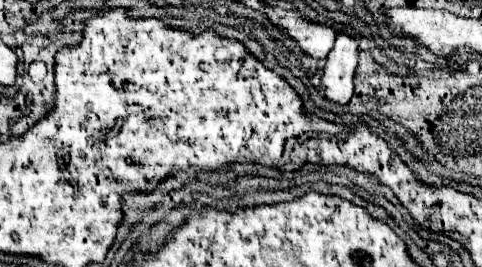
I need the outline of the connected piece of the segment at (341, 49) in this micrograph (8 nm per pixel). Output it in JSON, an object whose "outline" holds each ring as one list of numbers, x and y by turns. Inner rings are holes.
{"outline":[[340,32,336,44,328,54,328,62,322,74,322,86,328,100,346,104,352,98,352,82,360,60,358,40]]}

